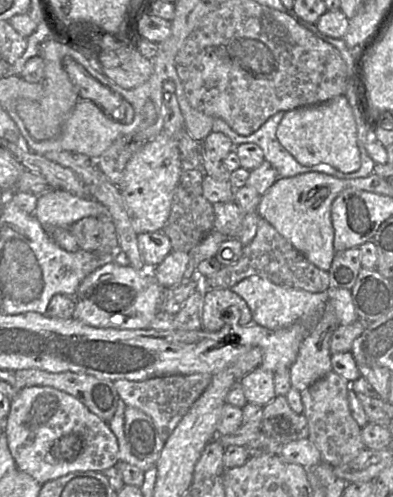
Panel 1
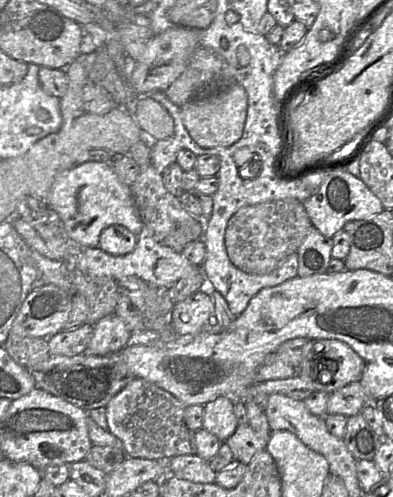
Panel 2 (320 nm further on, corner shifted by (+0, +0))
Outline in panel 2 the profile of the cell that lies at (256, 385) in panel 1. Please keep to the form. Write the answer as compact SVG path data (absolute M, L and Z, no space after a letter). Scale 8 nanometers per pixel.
M221 396L204 405L203 429L222 442L227 440L239 426L234 414L235 402L233 397Z

